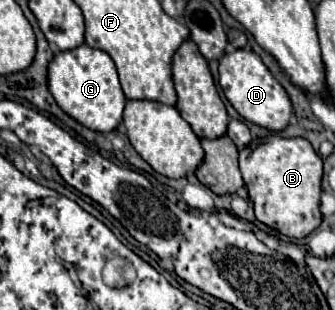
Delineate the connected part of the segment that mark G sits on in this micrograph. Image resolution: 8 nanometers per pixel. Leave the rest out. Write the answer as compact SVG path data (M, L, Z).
M79 45L69 51L59 51L49 61L47 79L49 79L49 91L55 97L57 105L75 121L79 121L83 127L107 133L121 123L121 113L127 97L121 91L115 63L105 51L93 49L89 45Z

